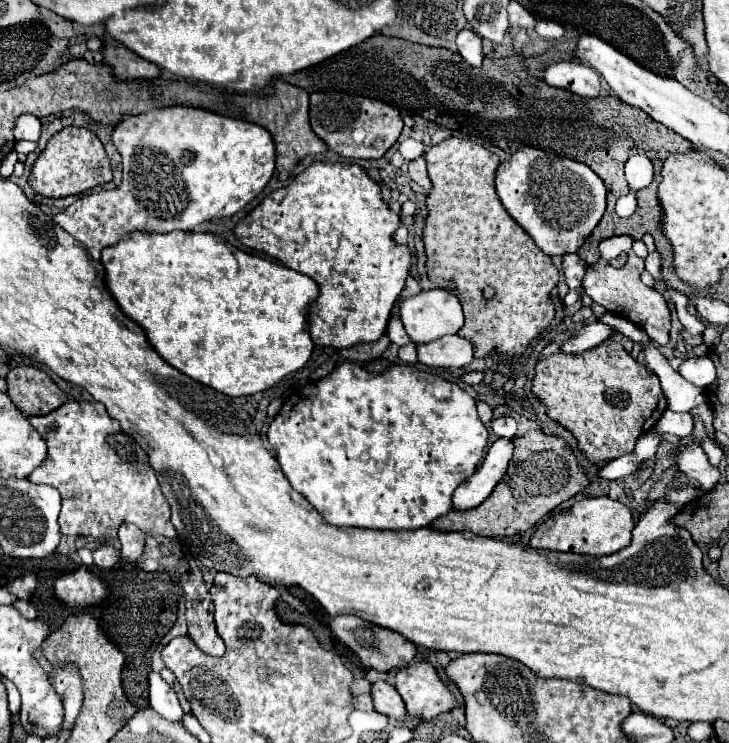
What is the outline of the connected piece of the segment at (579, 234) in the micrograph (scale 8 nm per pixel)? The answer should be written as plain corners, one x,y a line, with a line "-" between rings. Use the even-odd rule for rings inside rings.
528,145
500,163
496,171
496,191
512,219
550,257
576,253
606,209
606,187
588,165

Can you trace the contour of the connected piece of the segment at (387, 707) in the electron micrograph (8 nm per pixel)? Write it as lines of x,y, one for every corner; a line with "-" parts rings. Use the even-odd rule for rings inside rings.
376,681
376,683
372,683
372,701
374,701
374,709
378,713
388,715
392,719
406,721
404,701
398,695
398,691
394,689
394,685
390,685
388,681

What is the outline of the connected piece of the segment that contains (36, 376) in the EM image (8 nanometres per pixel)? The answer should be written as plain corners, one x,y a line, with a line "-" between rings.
14,367
6,375
6,383
8,397
26,415
46,415
70,399
48,373
36,367

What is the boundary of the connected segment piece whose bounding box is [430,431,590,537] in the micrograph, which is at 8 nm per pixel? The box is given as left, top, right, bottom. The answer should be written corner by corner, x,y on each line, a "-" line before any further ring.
530,431
526,435
516,435
514,459
506,471
506,479
494,487
490,499
480,503
470,511
452,509
444,517
436,519
430,527
438,531
470,531
482,537
514,537
532,529
542,521
552,509
568,501
576,493
584,491
590,481
584,467
578,463
574,451
564,437
548,435
542,431

